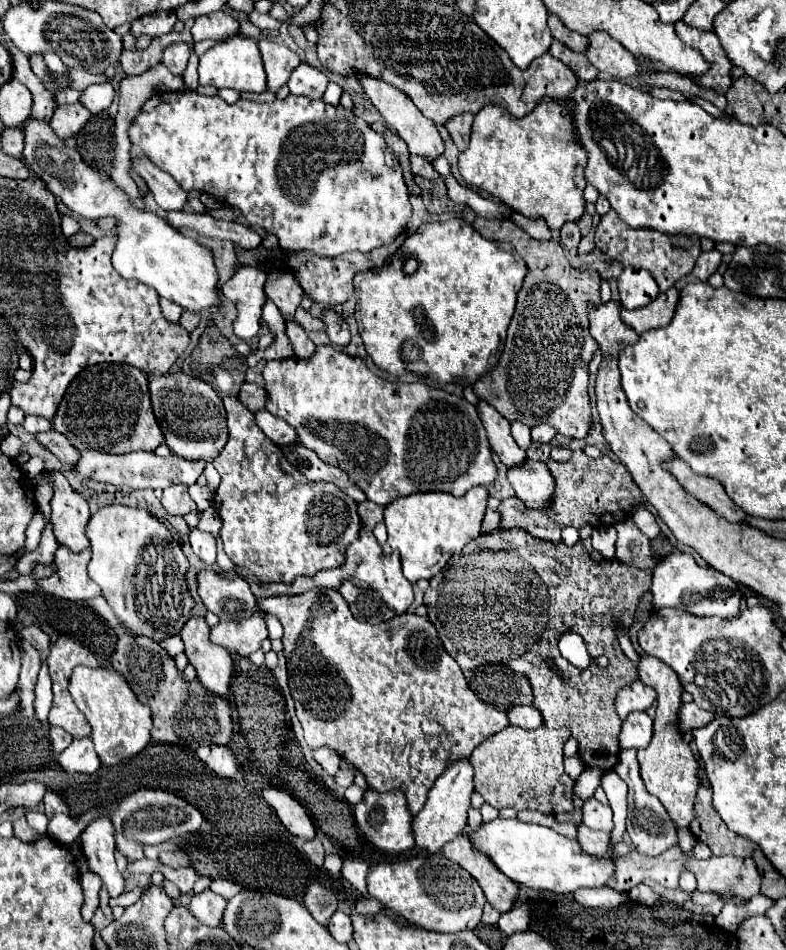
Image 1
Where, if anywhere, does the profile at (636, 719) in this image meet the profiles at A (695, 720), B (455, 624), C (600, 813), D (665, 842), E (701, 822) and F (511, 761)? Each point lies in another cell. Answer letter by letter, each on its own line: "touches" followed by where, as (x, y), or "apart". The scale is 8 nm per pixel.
A: apart
B: touches (617, 735)
C: apart
D: touches (629, 748)
E: apart
F: apart

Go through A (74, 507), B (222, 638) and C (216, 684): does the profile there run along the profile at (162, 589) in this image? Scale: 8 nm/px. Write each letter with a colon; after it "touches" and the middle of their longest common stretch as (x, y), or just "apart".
A: touches (86, 533)
B: apart
C: touches (184, 624)

